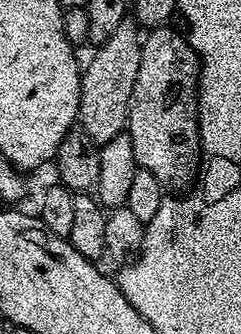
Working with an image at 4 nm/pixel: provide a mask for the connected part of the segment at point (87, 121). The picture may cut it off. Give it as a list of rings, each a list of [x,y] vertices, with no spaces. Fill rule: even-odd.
[[[126,20],[123,24],[119,24],[119,28],[115,28],[115,32],[111,32],[107,41],[94,49],[97,51],[90,56],[89,63],[84,63],[81,71],[77,122],[79,129],[87,132],[87,136],[91,136],[91,140],[95,140],[98,144],[115,140],[115,136],[126,133],[131,92],[135,88],[135,76],[139,76],[142,41],[143,34],[138,23]]]

